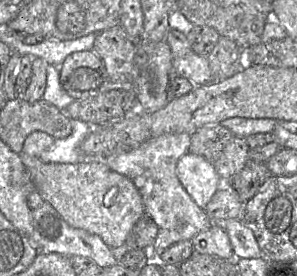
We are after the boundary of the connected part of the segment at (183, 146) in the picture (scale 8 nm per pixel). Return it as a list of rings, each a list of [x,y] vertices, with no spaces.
[[[188,133],[165,134],[153,138],[124,153],[114,153],[104,162],[113,171],[130,179],[138,189],[145,214],[158,226],[158,235],[150,248],[151,258],[157,260],[165,249],[184,240],[192,240],[198,233],[211,226],[204,209],[187,193],[176,174],[179,159],[189,152],[191,137]]]

